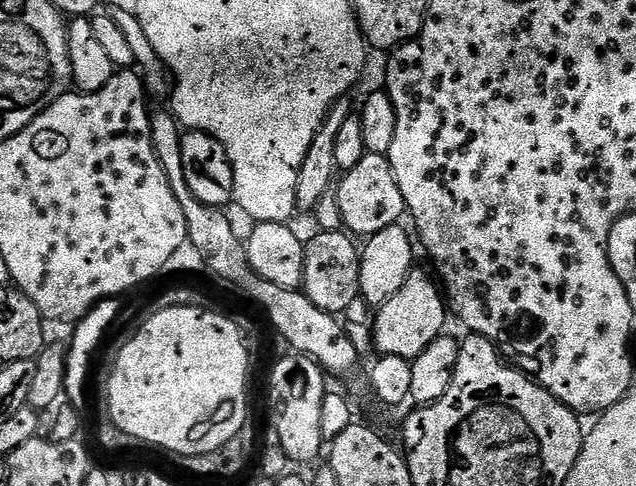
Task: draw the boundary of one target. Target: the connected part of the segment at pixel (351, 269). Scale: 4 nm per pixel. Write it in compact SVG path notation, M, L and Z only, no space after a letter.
M324 230L321 236L307 241L302 291L310 298L310 302L314 302L314 306L333 314L347 313L350 302L360 296L361 279L360 252L357 241L351 235L340 230Z

